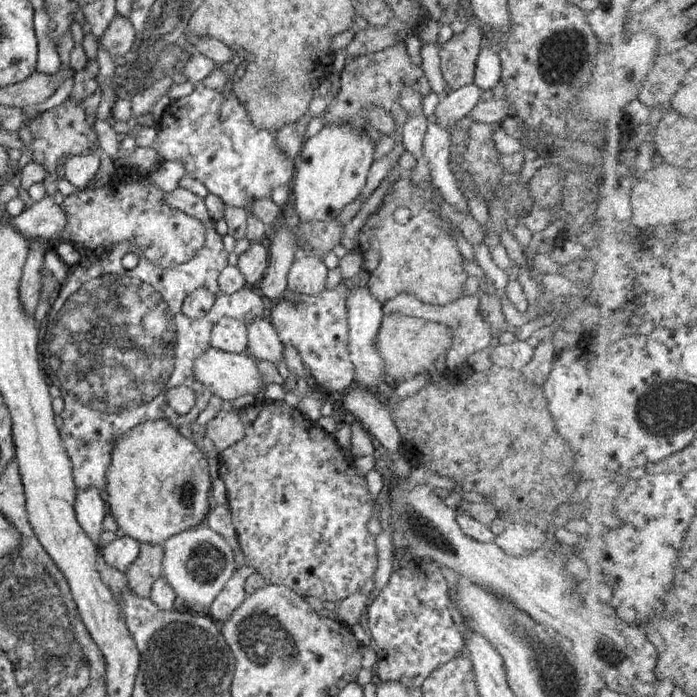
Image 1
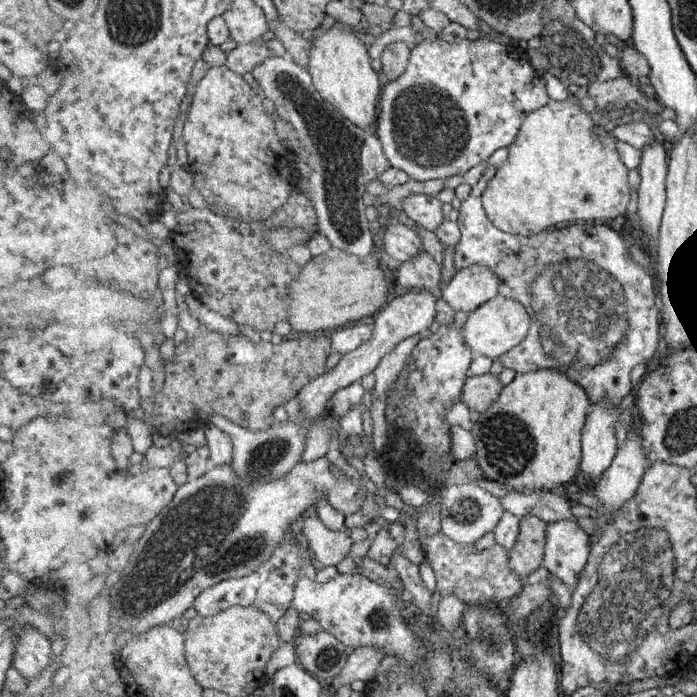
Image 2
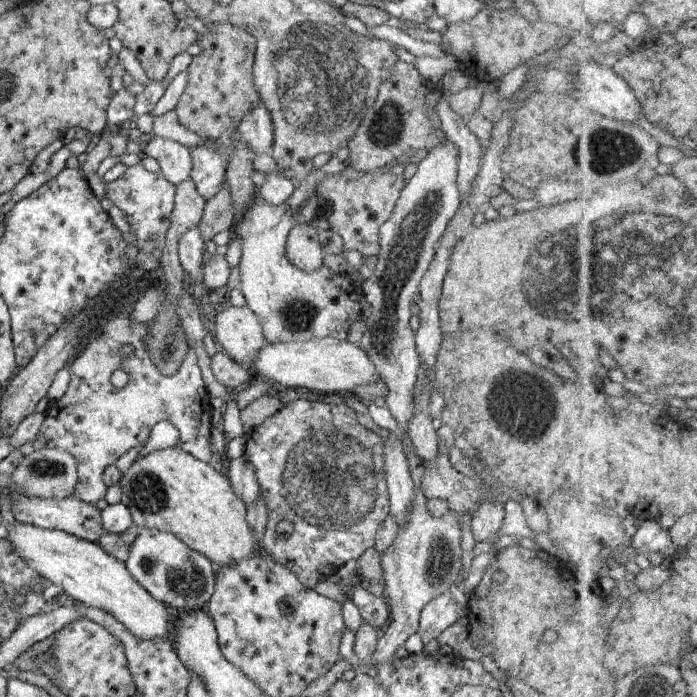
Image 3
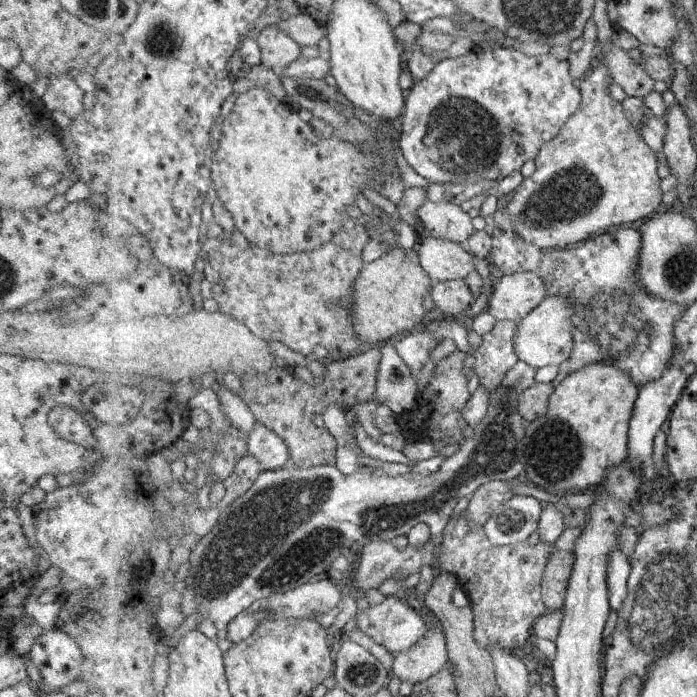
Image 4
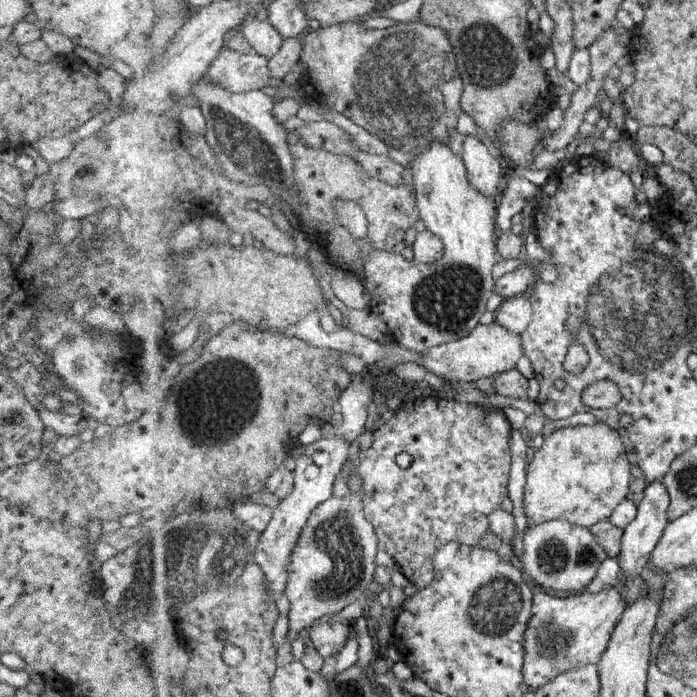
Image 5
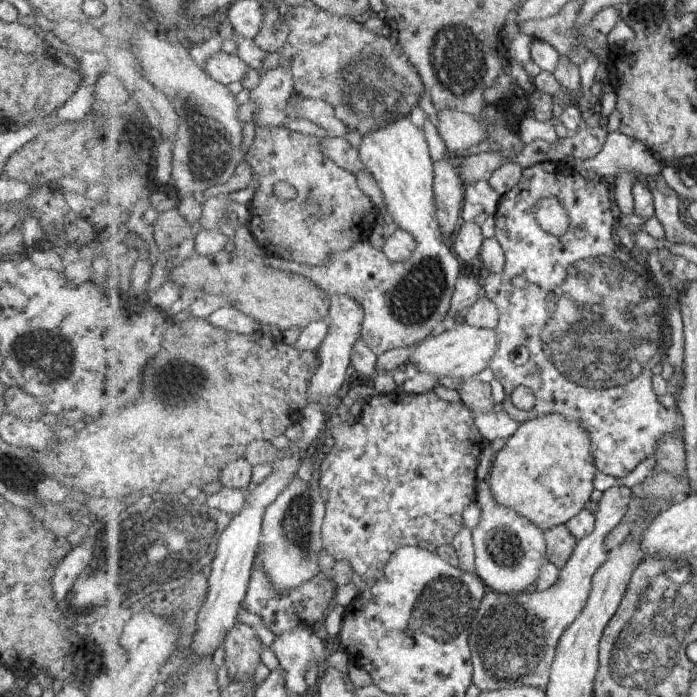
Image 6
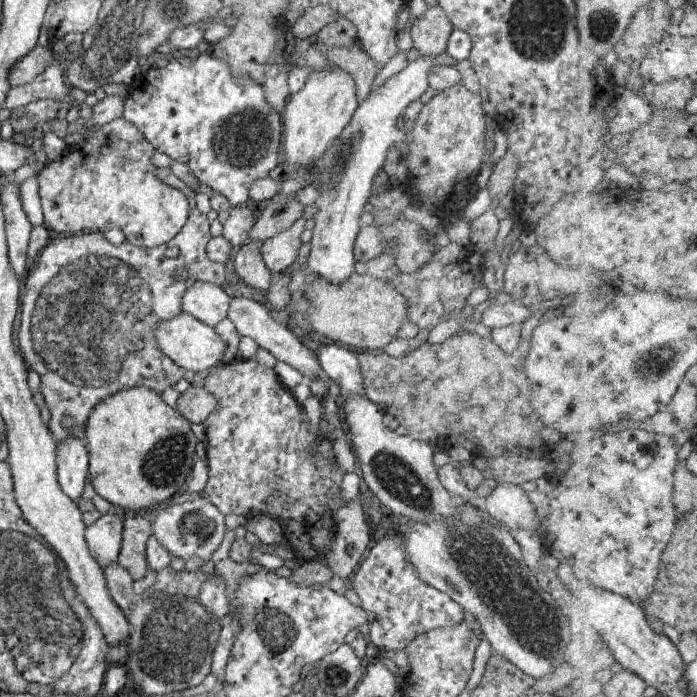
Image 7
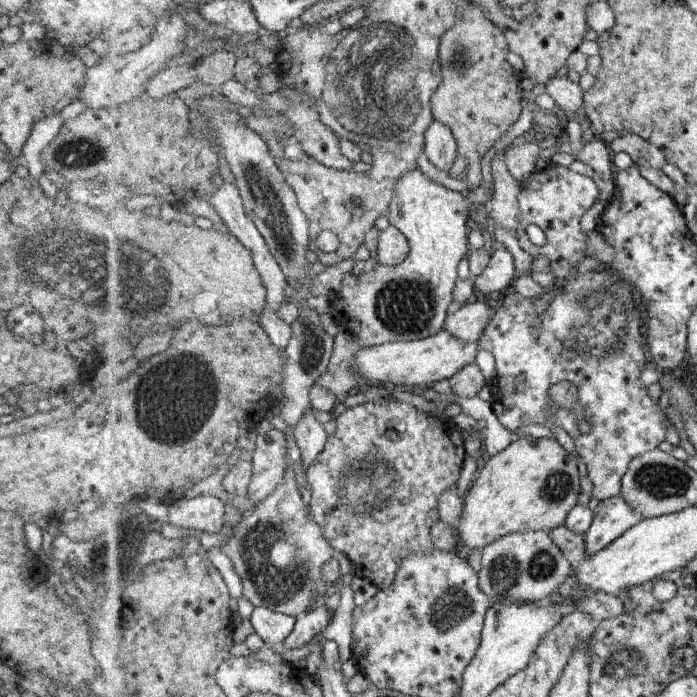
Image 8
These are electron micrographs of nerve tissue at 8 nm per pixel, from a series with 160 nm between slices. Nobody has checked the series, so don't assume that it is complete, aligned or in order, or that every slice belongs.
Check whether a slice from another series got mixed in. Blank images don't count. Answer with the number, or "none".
none

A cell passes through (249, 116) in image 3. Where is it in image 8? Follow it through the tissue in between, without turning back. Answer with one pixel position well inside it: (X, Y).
(441, 146)

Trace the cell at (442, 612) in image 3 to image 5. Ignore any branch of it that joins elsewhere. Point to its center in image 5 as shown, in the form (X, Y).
(329, 639)

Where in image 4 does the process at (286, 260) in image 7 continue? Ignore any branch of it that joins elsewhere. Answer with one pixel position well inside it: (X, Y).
(444, 261)

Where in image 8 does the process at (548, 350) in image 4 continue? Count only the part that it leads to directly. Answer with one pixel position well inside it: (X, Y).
(425, 362)

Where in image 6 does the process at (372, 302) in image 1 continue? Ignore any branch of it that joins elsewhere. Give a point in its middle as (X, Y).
(348, 316)

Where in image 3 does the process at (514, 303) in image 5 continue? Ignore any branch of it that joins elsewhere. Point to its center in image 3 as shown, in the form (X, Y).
(236, 331)

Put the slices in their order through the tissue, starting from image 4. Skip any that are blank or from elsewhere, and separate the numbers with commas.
4, 2, 7, 1, 6, 5, 8, 3

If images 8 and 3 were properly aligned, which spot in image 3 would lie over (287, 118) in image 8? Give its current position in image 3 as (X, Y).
(409, 118)

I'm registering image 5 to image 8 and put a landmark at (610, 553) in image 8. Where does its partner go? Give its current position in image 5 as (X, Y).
(657, 544)

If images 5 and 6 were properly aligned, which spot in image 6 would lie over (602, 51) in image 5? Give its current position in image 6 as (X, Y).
(575, 58)

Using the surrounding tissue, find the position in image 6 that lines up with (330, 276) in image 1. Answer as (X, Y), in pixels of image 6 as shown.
(388, 244)

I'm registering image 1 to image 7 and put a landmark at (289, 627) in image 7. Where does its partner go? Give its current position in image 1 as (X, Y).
(294, 658)

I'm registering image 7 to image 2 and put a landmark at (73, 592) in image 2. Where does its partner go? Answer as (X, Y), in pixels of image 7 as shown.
(585, 613)

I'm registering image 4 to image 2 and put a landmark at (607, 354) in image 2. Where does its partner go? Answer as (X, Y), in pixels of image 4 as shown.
(640, 363)

